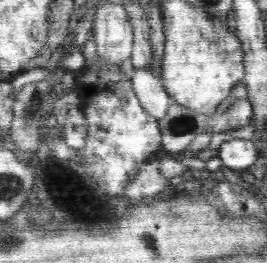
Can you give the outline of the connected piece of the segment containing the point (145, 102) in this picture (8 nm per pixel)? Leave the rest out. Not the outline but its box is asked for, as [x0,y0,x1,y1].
[131,67,170,118]

